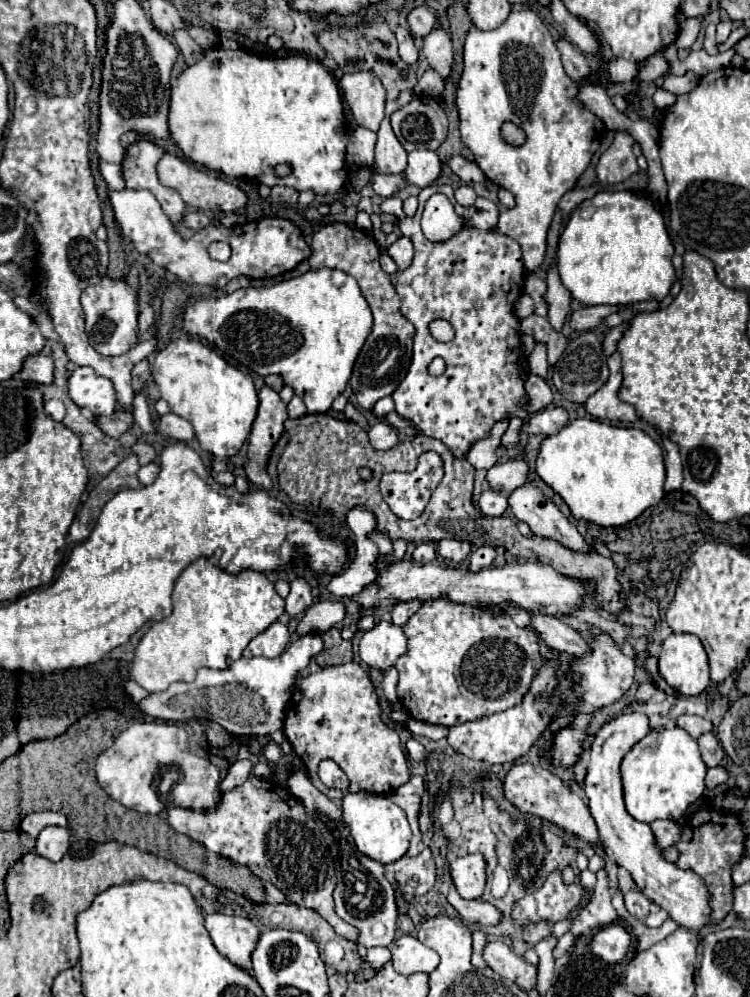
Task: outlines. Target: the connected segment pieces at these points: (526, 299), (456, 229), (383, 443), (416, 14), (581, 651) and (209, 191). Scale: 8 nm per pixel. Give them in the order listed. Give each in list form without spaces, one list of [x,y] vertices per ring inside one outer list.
[[[523,294],[521,296],[521,302],[517,302],[517,316],[523,320],[523,318],[527,318],[533,312],[535,312],[535,304],[533,304],[531,296],[529,294]]]
[[[433,194],[423,210],[421,228],[431,242],[447,242],[467,226],[465,218],[459,218],[453,204],[443,194]]]
[[[377,422],[369,430],[369,440],[371,440],[373,448],[389,450],[399,442],[399,436],[397,436],[397,430],[393,426],[389,426],[387,422]]]
[[[417,6],[415,10],[411,10],[409,12],[409,16],[407,16],[407,20],[409,20],[409,26],[411,26],[411,32],[413,32],[413,36],[427,36],[431,30],[433,30],[433,26],[435,26],[435,14],[431,12],[431,10],[427,10],[425,6]]]
[[[533,614],[531,618],[533,618],[535,630],[541,634],[541,638],[545,638],[545,642],[551,648],[555,648],[563,654],[569,654],[573,658],[583,658],[583,656],[591,654],[587,640],[581,638],[573,628],[565,626],[559,618],[543,616],[543,614]]]
[[[165,154],[161,158],[161,162],[157,164],[157,174],[163,186],[169,186],[173,190],[177,190],[181,194],[181,198],[185,200],[185,204],[193,206],[193,208],[201,208],[205,212],[209,210],[221,210],[221,212],[237,212],[239,208],[243,208],[247,204],[247,196],[241,188],[217,178],[217,176],[209,176],[207,172],[201,172],[193,166],[189,166],[187,162],[179,160],[173,154]]]

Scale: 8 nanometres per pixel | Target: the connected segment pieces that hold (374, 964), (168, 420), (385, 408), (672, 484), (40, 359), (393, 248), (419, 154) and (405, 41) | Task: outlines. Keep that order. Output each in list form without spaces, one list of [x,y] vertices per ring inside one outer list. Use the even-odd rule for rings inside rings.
[[[369,948],[369,952],[367,952],[367,958],[365,958],[365,960],[371,964],[371,968],[379,970],[385,962],[389,962],[389,958],[391,958],[389,948]]]
[[[165,414],[165,416],[161,416],[161,420],[159,420],[159,432],[165,434],[165,436],[169,436],[169,438],[173,438],[173,440],[177,440],[177,442],[189,442],[189,440],[195,438],[193,426],[185,418],[181,418],[177,414]]]
[[[385,396],[385,398],[381,398],[377,404],[375,404],[375,408],[373,408],[373,412],[379,416],[379,418],[385,418],[389,412],[393,412],[395,410],[395,406],[393,406],[393,398],[391,396]]]
[[[663,436],[663,446],[667,450],[665,492],[675,492],[681,488],[681,482],[683,482],[683,466],[681,466],[681,458],[679,458],[679,446],[673,440],[669,440],[667,436]]]
[[[37,354],[25,360],[25,366],[19,372],[19,376],[37,386],[47,386],[47,384],[53,384],[53,370],[55,370],[53,360],[43,354]]]
[[[401,236],[395,244],[391,244],[391,246],[387,248],[387,254],[395,260],[395,264],[399,266],[399,270],[405,270],[405,268],[409,268],[411,262],[413,262],[413,244],[411,244],[409,238]]]
[[[415,150],[409,154],[409,164],[405,170],[405,178],[411,184],[417,184],[419,188],[431,186],[435,180],[439,180],[443,172],[443,160],[433,150]]]
[[[399,26],[397,32],[395,32],[395,36],[397,36],[397,42],[399,42],[399,56],[405,62],[415,64],[417,58],[419,58],[419,50],[415,48],[415,42],[413,42],[413,36],[409,34],[409,30],[403,28],[403,26]]]

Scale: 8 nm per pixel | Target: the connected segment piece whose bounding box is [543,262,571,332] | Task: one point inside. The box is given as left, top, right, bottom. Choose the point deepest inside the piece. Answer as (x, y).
(558, 298)

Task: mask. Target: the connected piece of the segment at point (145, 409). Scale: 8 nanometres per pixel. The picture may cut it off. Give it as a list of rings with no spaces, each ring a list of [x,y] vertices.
[[[135,392],[135,396],[133,396],[133,416],[135,416],[135,422],[141,426],[143,433],[150,434],[155,432],[149,406],[141,392]]]

